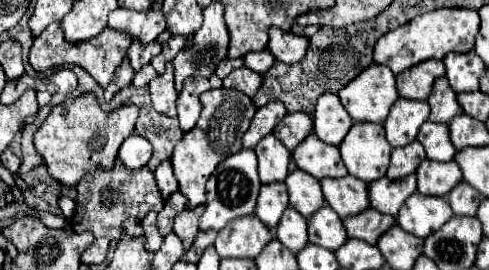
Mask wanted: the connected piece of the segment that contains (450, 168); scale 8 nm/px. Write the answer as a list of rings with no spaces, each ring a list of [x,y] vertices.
[[[425,159],[417,167],[415,175],[417,175],[417,191],[421,195],[437,195],[437,197],[445,197],[463,179],[461,169],[455,161],[437,163]]]

